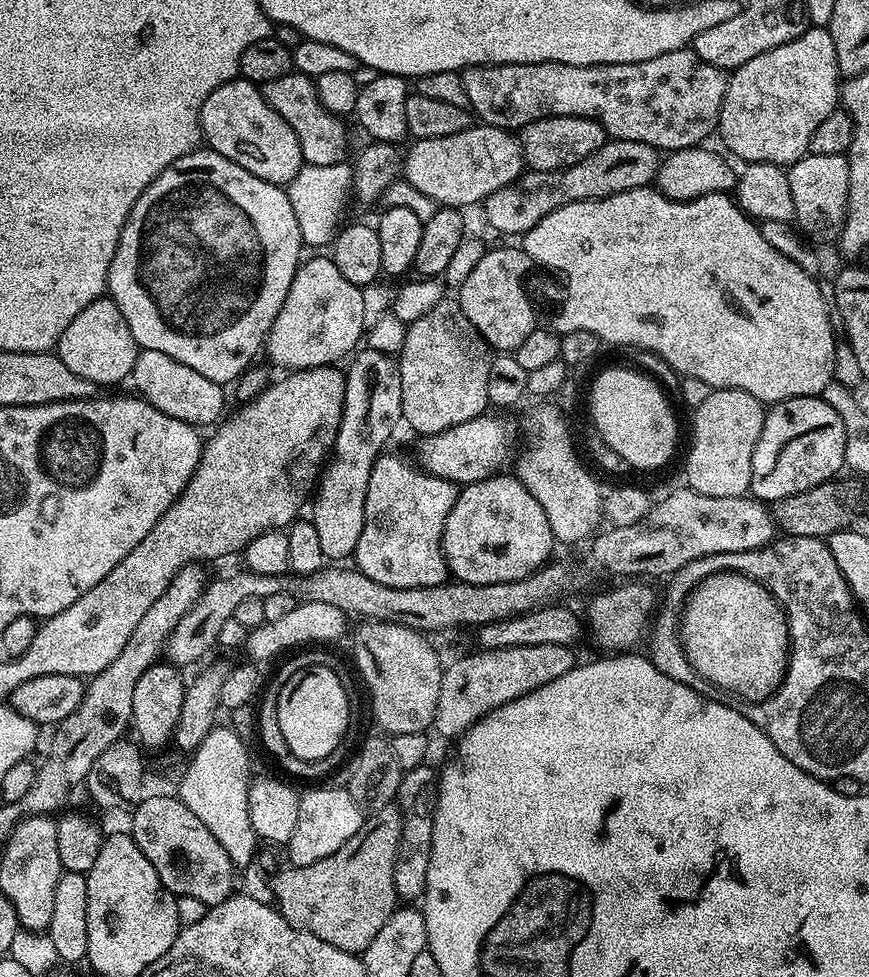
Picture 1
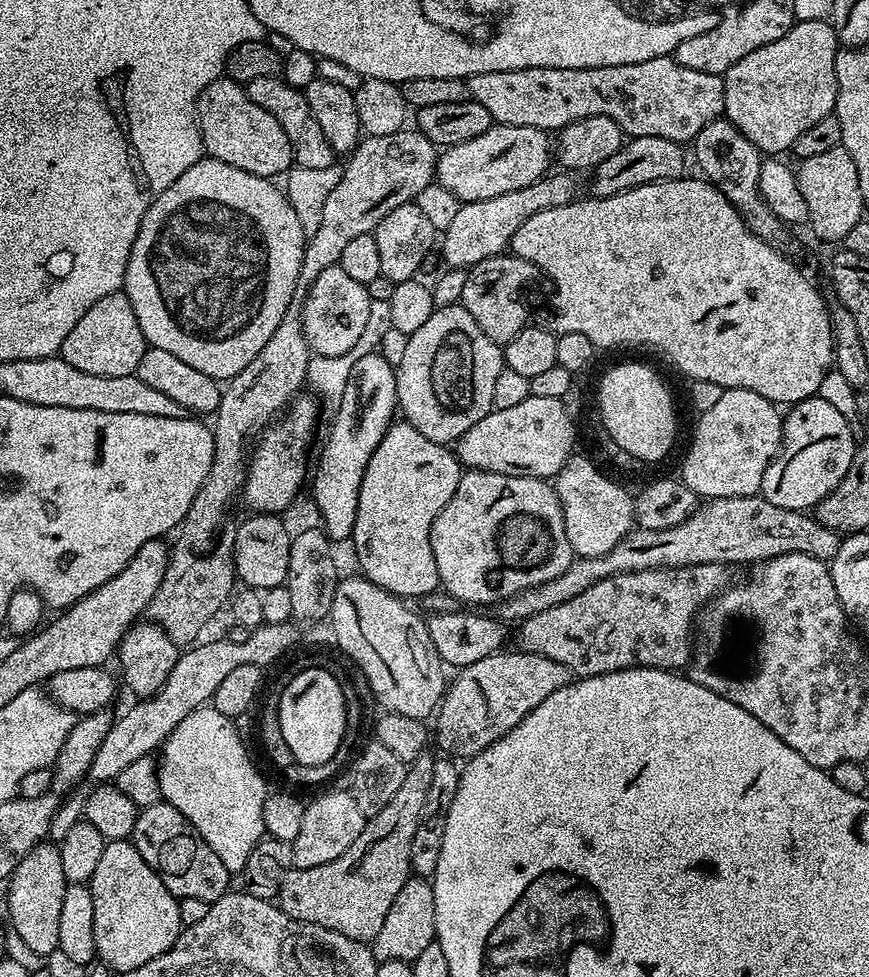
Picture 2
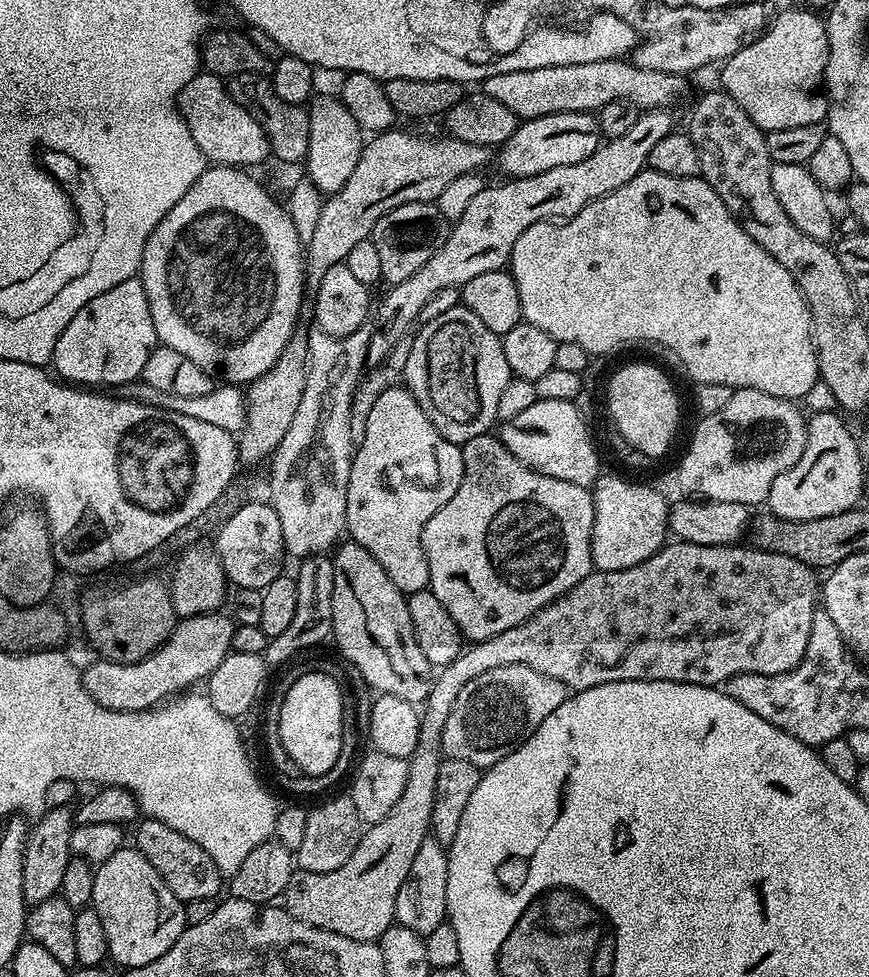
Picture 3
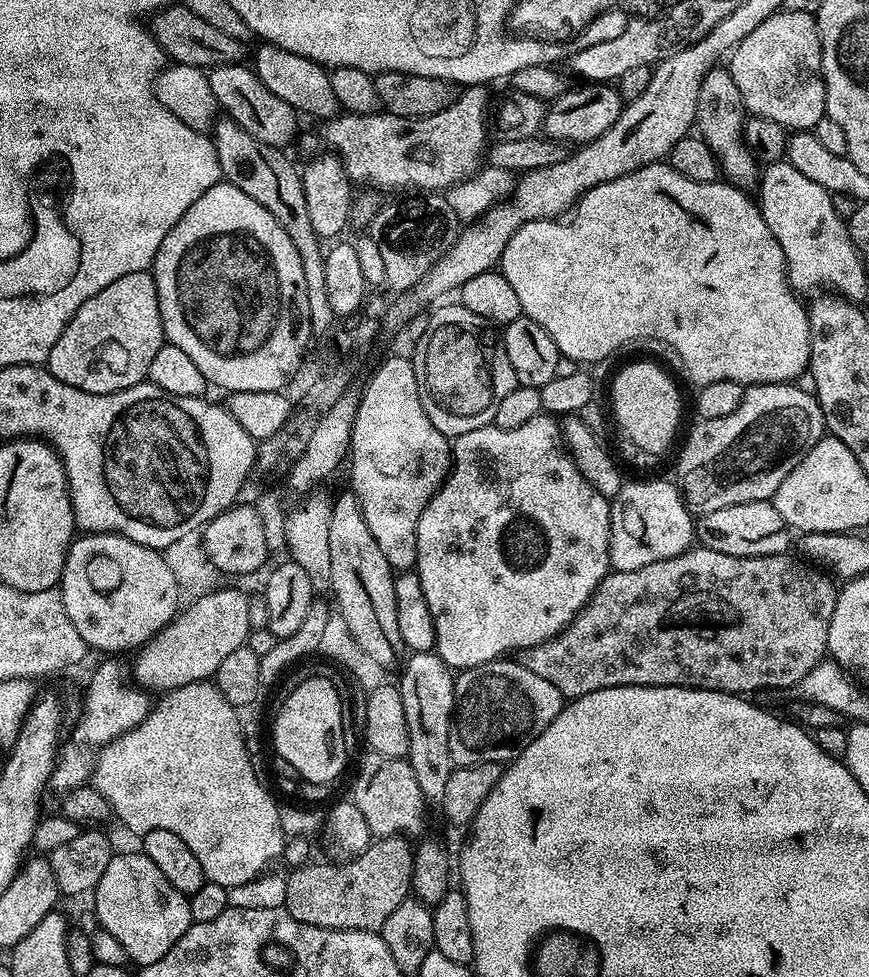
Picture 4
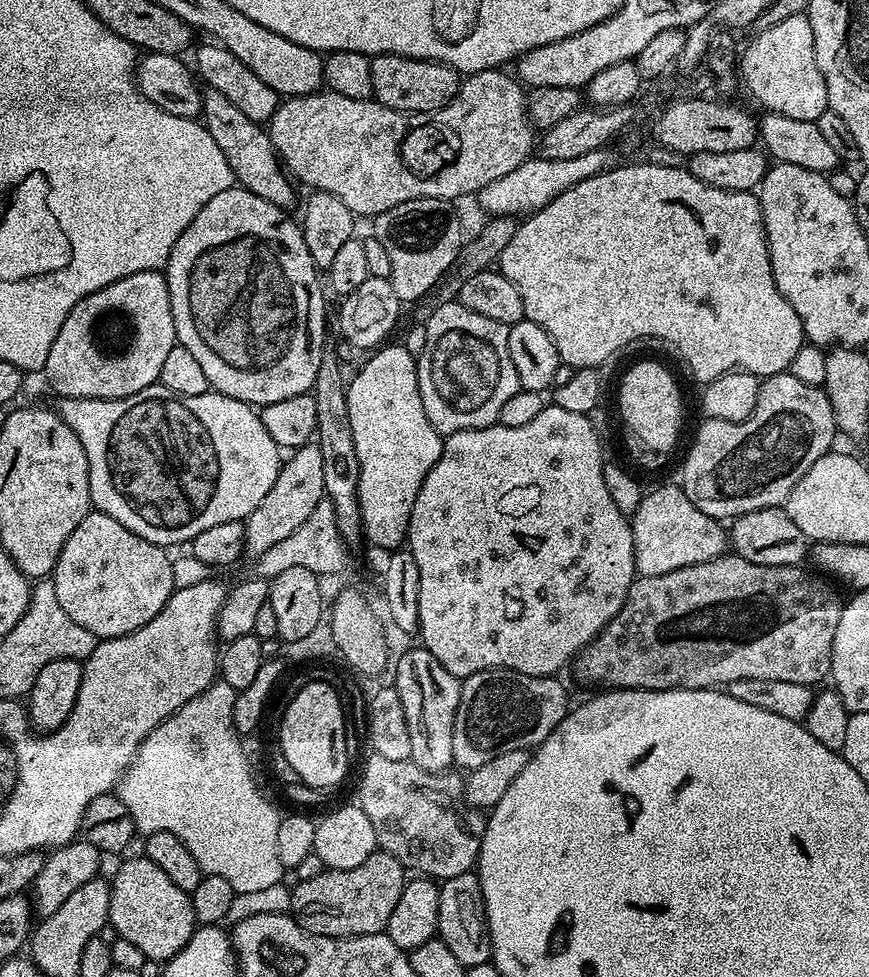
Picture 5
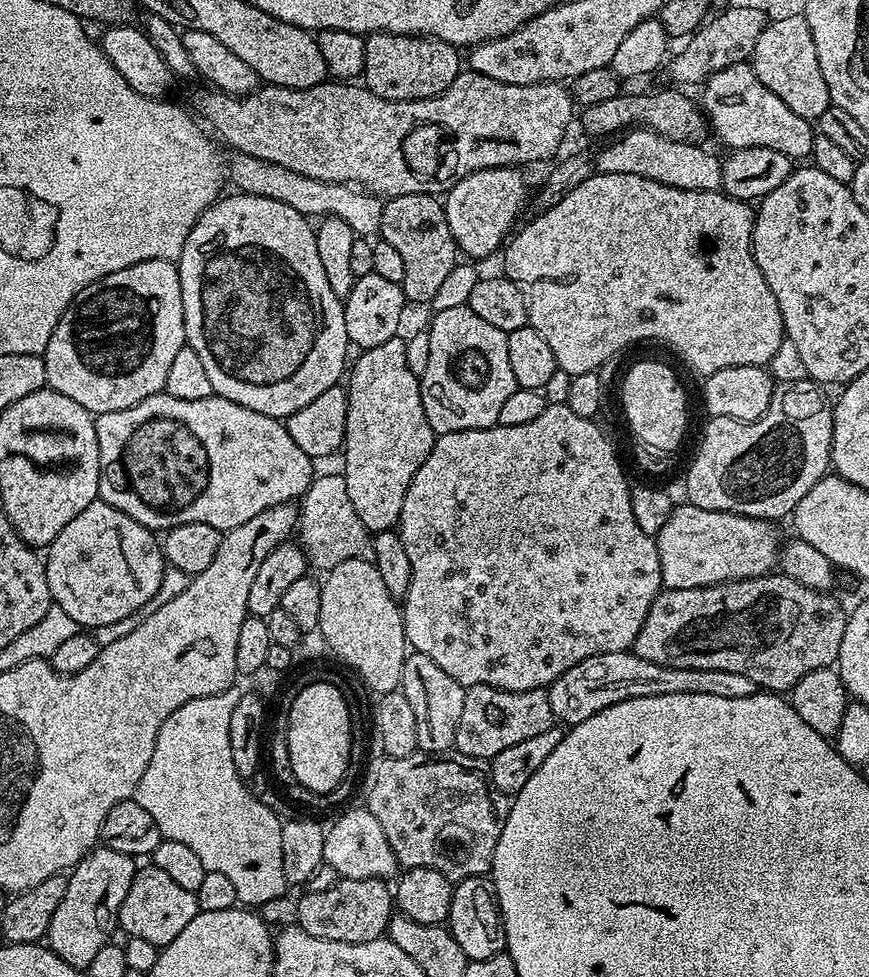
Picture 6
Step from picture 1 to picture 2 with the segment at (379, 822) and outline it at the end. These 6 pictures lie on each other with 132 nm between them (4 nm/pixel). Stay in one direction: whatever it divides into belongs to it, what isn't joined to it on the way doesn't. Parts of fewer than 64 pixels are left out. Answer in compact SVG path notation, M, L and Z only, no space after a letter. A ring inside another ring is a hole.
M425 754L407 765L408 773L402 786L398 786L398 794L394 794L378 814L365 819L362 834L354 838L342 858L334 858L334 862L322 866L289 868L280 882L278 907L298 922L334 930L351 940L375 940L398 890L402 890L413 875L410 842L424 816L436 761L435 755Z

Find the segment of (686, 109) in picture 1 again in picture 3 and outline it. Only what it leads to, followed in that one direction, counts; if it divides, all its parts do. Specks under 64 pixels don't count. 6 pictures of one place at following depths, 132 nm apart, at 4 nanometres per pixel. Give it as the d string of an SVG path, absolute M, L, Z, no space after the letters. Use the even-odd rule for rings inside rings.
M627 59L582 62L574 66L554 66L542 70L496 72L483 81L482 90L502 102L521 121L533 120L555 112L591 112L615 100L628 100L637 109L671 109L688 92L689 81L683 76L658 70L642 70Z

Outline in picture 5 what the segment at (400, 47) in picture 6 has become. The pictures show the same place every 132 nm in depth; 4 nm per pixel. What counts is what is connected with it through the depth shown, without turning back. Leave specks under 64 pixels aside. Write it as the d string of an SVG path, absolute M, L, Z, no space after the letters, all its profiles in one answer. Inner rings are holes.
M398 54L371 57L370 82L373 97L382 106L399 112L437 112L458 94L461 73L439 60L415 60Z

